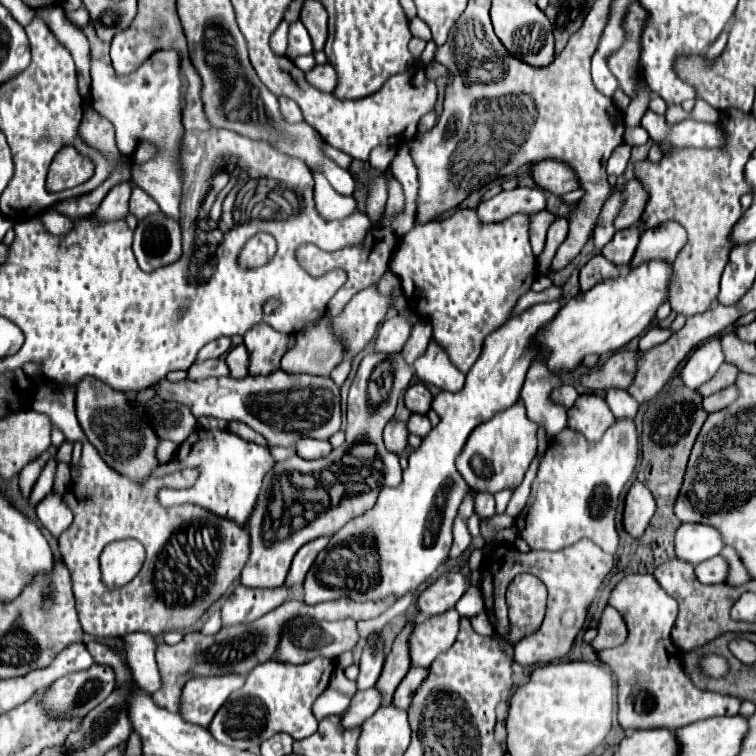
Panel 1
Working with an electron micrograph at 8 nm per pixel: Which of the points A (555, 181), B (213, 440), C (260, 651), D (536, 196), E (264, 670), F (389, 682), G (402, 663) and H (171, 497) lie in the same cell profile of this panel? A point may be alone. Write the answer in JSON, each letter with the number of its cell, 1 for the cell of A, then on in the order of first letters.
{"A":1,"B":2,"C":3,"D":4,"E":5,"F":6,"G":6,"H":2}

